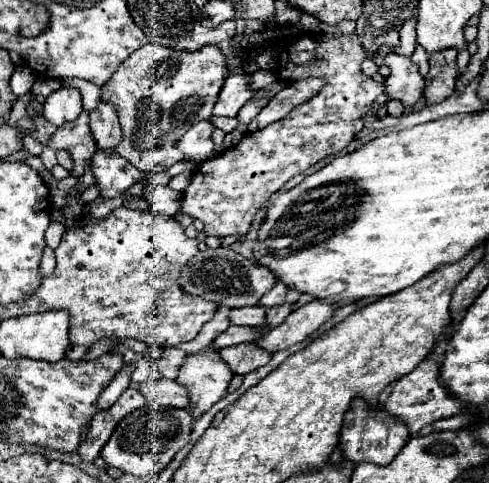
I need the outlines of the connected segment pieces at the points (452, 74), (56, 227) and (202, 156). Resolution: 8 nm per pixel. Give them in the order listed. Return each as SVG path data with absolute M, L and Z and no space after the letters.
M442 49L430 55L430 73L426 75L426 87L424 97L426 103L440 103L446 97L450 97L456 89L456 49Z
M52 221L50 225L48 225L48 229L46 229L46 243L48 243L48 247L52 247L52 249L56 249L58 245L60 245L60 239L62 239L62 233L64 233L64 223L60 223L60 221Z
M200 121L192 125L186 135L176 141L176 149L184 153L184 157L194 159L196 163L202 163L210 157L210 135L214 125L210 121Z

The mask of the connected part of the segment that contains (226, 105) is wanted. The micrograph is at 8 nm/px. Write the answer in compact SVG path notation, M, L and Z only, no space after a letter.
M244 71L230 73L224 81L224 87L220 91L220 97L212 109L212 115L236 115L240 107L252 97L252 89L248 87L248 79Z

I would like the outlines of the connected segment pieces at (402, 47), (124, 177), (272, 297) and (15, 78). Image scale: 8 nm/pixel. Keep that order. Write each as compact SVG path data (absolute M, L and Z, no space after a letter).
M410 19L400 29L400 43L396 47L390 47L390 51L402 53L402 55L412 55L414 47L416 47L416 19Z
M96 149L92 157L92 169L96 175L96 183L100 187L100 197L120 197L126 193L128 187L138 183L140 179L146 179L146 173L132 167L126 159L120 159L114 149L102 151Z
M276 283L262 299L260 299L260 303L264 305L264 307L272 307L272 305L280 305L280 303L284 303L284 295L286 295L286 285L284 283Z
M20 65L16 67L16 71L10 77L10 89L14 95L26 95L32 89L36 75L32 73L32 69L28 65Z

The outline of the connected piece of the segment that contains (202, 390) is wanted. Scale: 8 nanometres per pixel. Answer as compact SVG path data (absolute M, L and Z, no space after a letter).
M212 345L198 353L186 355L176 377L178 383L188 387L194 417L206 413L216 401L226 395L230 379L230 367L222 361L220 351L216 351Z

